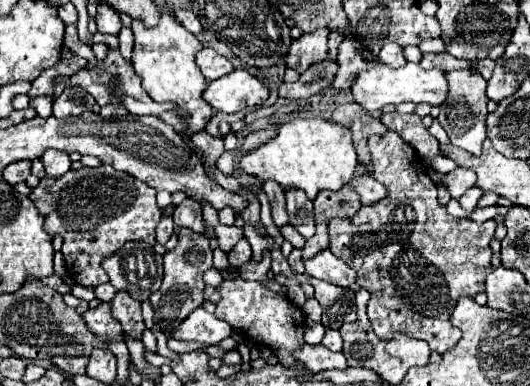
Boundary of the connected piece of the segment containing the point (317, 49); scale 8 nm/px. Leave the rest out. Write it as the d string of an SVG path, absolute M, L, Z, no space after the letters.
M319 28L311 34L301 34L301 38L293 40L287 54L287 66L305 72L313 62L325 60L327 54L327 28Z

